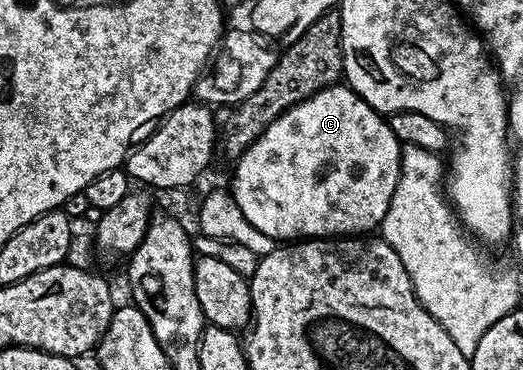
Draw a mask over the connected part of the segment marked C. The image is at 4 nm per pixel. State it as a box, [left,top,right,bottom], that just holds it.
[234,83,401,242]

